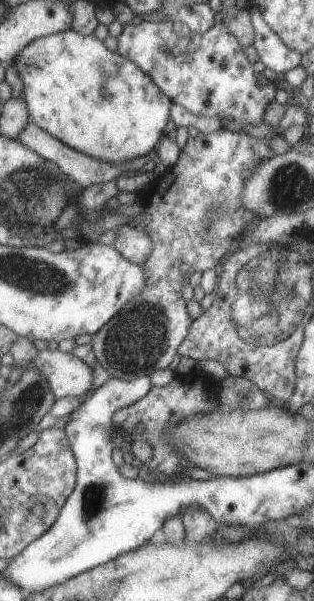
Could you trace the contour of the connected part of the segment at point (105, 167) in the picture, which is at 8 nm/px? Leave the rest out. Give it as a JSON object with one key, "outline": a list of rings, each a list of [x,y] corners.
{"outline":[[[29,121],[25,124],[25,130],[19,134],[18,141],[32,152],[35,152],[40,158],[43,158],[43,160],[55,164],[56,168],[59,168],[60,173],[66,174],[73,182],[85,189],[89,186],[115,181],[121,175],[133,174],[141,166],[146,165],[147,161],[147,158],[144,156],[131,158],[131,160],[121,160],[121,162],[96,160],[91,158],[91,156],[87,156],[87,154],[83,154],[83,152],[76,152],[73,148],[62,144]]]}

